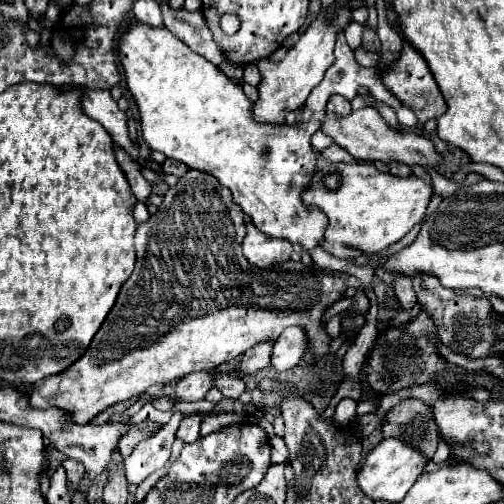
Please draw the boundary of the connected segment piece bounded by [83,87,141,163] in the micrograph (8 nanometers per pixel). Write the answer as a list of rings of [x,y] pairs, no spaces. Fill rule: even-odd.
[[[83,87],[83,111],[109,131],[117,147],[129,153],[133,161],[141,163],[139,143],[133,141],[127,131],[127,115],[117,107],[117,101],[109,91],[91,91]]]

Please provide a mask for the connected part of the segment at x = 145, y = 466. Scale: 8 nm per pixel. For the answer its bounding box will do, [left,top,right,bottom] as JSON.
[125,413,181,485]

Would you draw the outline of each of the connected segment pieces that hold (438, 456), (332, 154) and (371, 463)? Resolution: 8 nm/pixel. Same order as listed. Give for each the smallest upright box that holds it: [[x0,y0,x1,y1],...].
[[431,435,451,463],[321,145,353,163],[357,439,429,503]]

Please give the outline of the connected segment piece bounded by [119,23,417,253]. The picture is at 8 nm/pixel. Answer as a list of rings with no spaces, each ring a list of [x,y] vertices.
[[[133,23],[119,39],[119,57],[127,87],[139,107],[145,143],[169,159],[185,163],[189,169],[213,175],[231,191],[233,203],[251,217],[259,231],[275,239],[287,239],[307,253],[323,243],[323,231],[327,227],[323,211],[317,211],[319,207],[307,207],[301,201],[301,191],[307,189],[317,169],[317,153],[309,139],[321,125],[329,97],[337,93],[351,101],[359,87],[367,87],[377,101],[395,109],[403,127],[417,125],[415,115],[383,87],[377,69],[357,63],[355,53],[341,33],[335,45],[335,63],[309,95],[301,121],[291,127],[257,123],[251,115],[255,103],[247,99],[241,85],[217,65],[193,53],[165,27]]]

